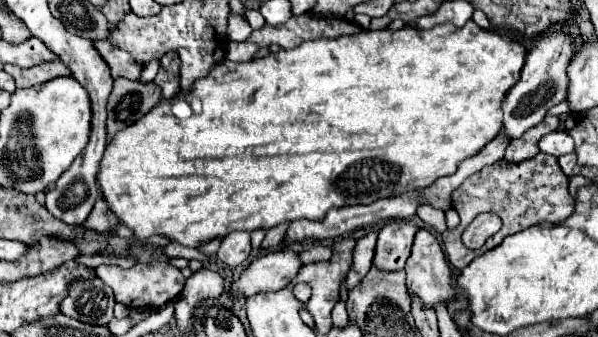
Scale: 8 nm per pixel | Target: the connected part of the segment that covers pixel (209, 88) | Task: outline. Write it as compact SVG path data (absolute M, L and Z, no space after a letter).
M470 19L464 27L444 23L428 31L404 27L398 31L360 31L356 35L346 35L338 39L306 41L294 49L280 49L278 53L270 53L266 57L250 59L244 63L224 59L222 63L214 65L214 69L210 69L206 77L198 79L192 89L180 91L176 95L176 99L184 99L190 105L194 101L200 101L200 107L192 111L188 119L178 119L172 113L172 101L160 101L158 105L154 105L154 109L150 109L150 113L146 113L134 125L118 131L110 139L100 161L100 173L96 177L98 189L108 209L118 217L122 225L132 229L136 239L146 241L158 235L166 237L172 243L194 249L214 239L222 239L234 231L268 231L280 223L292 223L298 219L322 221L324 213L342 205L370 205L370 201L378 201L382 197L400 195L410 189L424 189L432 185L438 177L452 175L462 159L476 155L488 141L492 141L502 131L500 103L506 91L518 81L520 69L524 65L524 55L526 49L522 43L494 31L484 31Z

